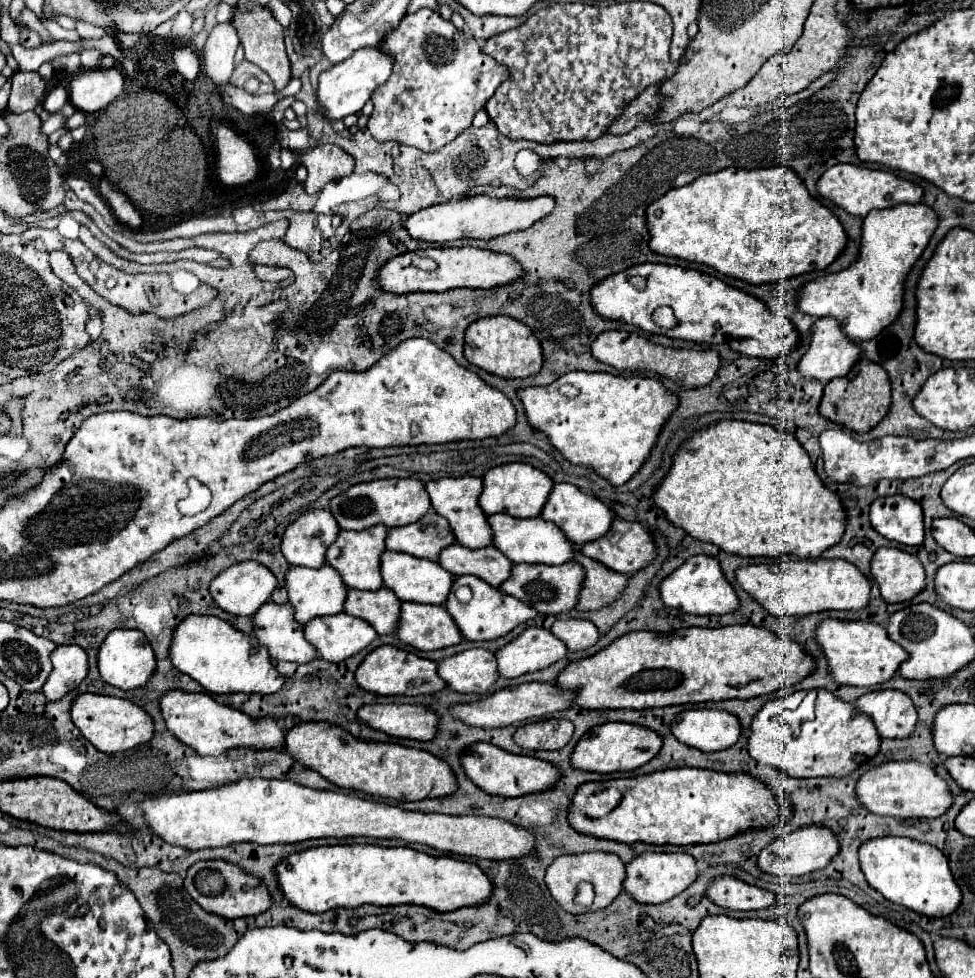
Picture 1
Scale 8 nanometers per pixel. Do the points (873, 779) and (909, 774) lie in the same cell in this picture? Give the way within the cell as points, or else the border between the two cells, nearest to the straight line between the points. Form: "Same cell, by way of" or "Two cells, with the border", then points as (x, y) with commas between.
Same cell, by way of (880, 782)

